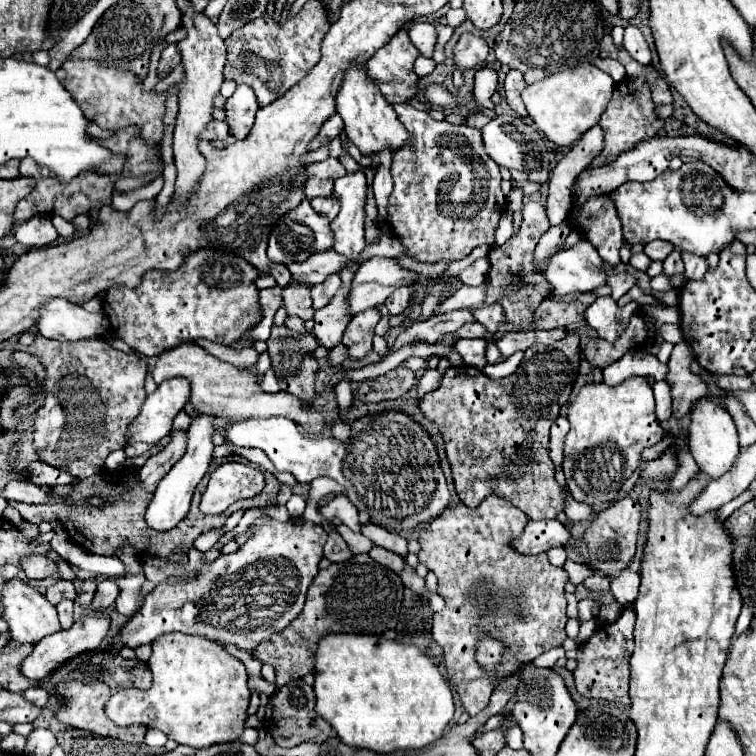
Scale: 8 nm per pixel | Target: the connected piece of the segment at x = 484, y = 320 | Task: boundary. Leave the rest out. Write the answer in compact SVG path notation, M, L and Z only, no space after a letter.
M497 302L495 304L483 304L481 308L471 310L471 314L475 316L475 320L479 320L489 330L489 334L493 334L493 330L499 326L499 322L505 322L503 308Z

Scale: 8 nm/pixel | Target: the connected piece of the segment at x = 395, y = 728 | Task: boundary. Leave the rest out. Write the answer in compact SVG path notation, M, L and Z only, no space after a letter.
M331 634L319 644L315 656L315 712L337 732L337 738L353 748L393 754L395 750L421 750L439 740L453 718L453 696L447 680L431 658L415 646L403 646L393 640L365 634Z

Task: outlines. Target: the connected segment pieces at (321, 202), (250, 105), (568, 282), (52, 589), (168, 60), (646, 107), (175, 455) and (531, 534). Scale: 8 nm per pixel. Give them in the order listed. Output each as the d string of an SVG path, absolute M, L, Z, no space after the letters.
M335 194L331 198L311 198L309 202L317 214L327 216L329 220L335 218L335 214L339 212L339 202L335 202Z
M245 84L237 86L233 96L227 98L227 104L225 104L225 114L227 114L225 122L229 124L229 132L235 138L245 138L245 134L253 128L257 110L259 110L259 104L253 90Z
M579 240L575 246L555 252L545 268L545 280L551 286L551 294L565 296L571 292L591 292L605 284L603 260L597 250Z
M57 580L53 586L49 586L47 588L47 592L45 592L45 598L51 602L51 604L57 604L59 600L63 600L63 598L75 598L77 596L77 592L75 592L75 588L73 588L73 584L69 582L69 580Z
M169 44L163 54L161 54L161 60L159 60L159 78L163 78L167 72L171 72L177 62L181 60L181 52L177 48L177 44Z
M623 78L617 86L615 86L615 92L613 92L613 98L607 106L607 110L603 112L599 124L603 124L603 132L605 132L605 148L601 150L601 154L597 154L593 158L593 162L589 164L589 168L599 168L599 166L607 166L611 162L617 160L617 156L651 138L651 136L657 136L659 130L663 130L663 120L659 120L655 114L653 114L653 100L649 96L649 90L647 90L647 84L643 80L631 80L631 78Z
M173 430L171 432L171 442L155 456L149 456L143 468L139 468L139 478L141 484L147 486L147 490L155 490L159 480L171 470L171 466L183 456L185 450L185 430Z
M529 520L525 530L519 534L519 538L511 540L511 546L519 552L519 554L541 554L547 552L555 546L565 546L569 540L569 530L559 522L559 520Z

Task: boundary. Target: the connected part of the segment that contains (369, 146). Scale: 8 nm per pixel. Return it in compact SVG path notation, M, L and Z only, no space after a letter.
M353 62L345 70L341 88L339 88L337 98L335 98L335 106L337 106L337 114L345 122L345 134L347 134L347 138L361 150L363 156L371 156L371 154L379 152L385 146L391 148L391 150L397 150L409 138L409 134L405 132L405 128L397 120L395 110L383 98L377 82L369 76L367 64L355 64Z

